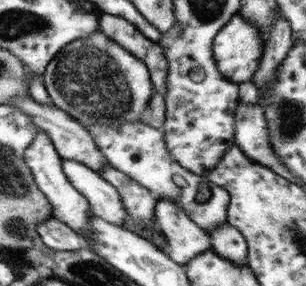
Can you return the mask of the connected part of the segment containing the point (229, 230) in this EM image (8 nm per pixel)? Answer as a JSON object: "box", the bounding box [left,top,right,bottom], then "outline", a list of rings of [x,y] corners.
{"box":[209,221,247,265],"outline":[[[226,221],[209,230],[212,250],[223,259],[236,265],[245,265],[247,257],[246,240],[238,228]]]}

